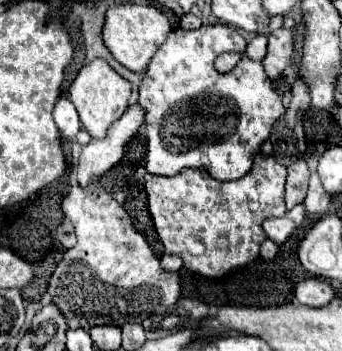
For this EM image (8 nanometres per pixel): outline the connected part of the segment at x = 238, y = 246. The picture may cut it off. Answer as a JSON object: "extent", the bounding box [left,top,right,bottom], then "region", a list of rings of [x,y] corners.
{"extent":[146,154,286,278],"region":[[[258,154],[254,158],[254,168],[250,170],[250,174],[246,174],[238,182],[218,182],[210,178],[206,172],[192,168],[182,170],[178,176],[150,176],[146,180],[148,208],[154,218],[156,232],[164,242],[166,254],[180,256],[184,268],[188,268],[190,272],[208,278],[222,278],[258,258],[258,248],[266,240],[262,222],[270,216],[286,214],[284,182],[286,182],[286,168],[280,166],[272,156]]]}

